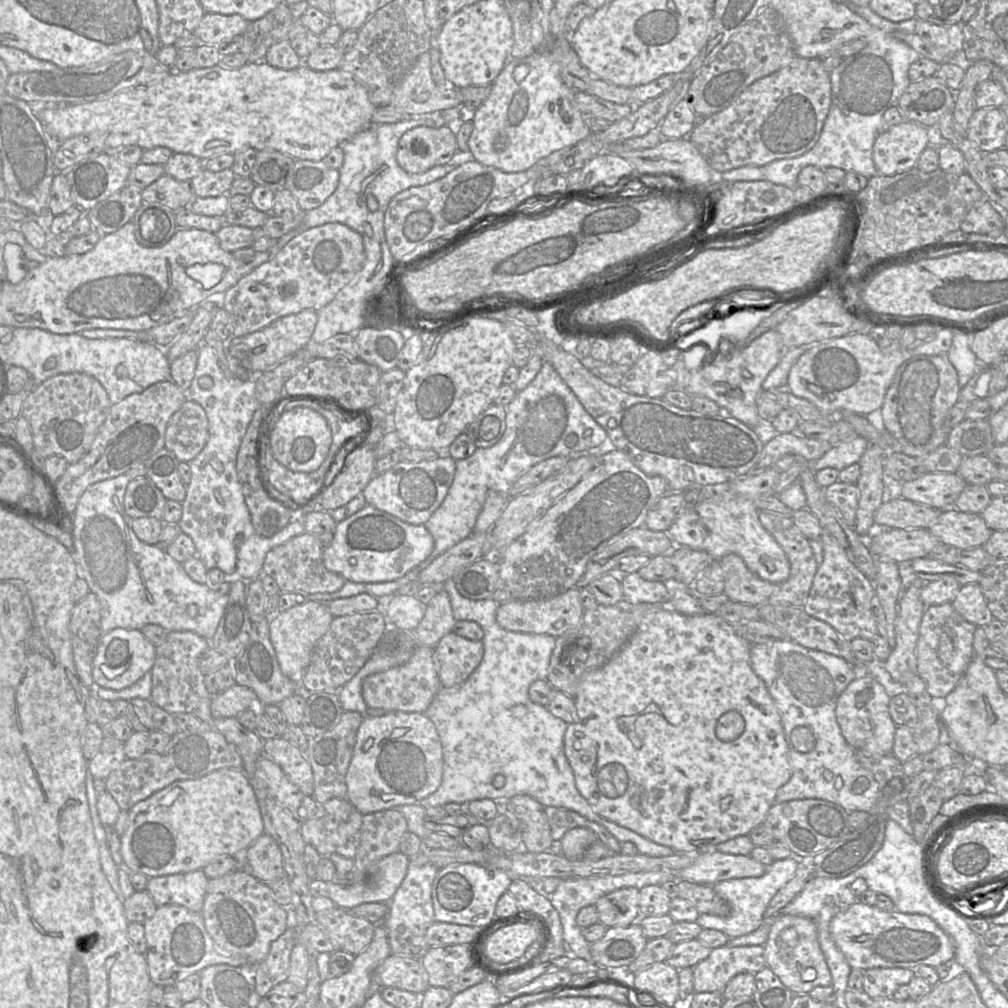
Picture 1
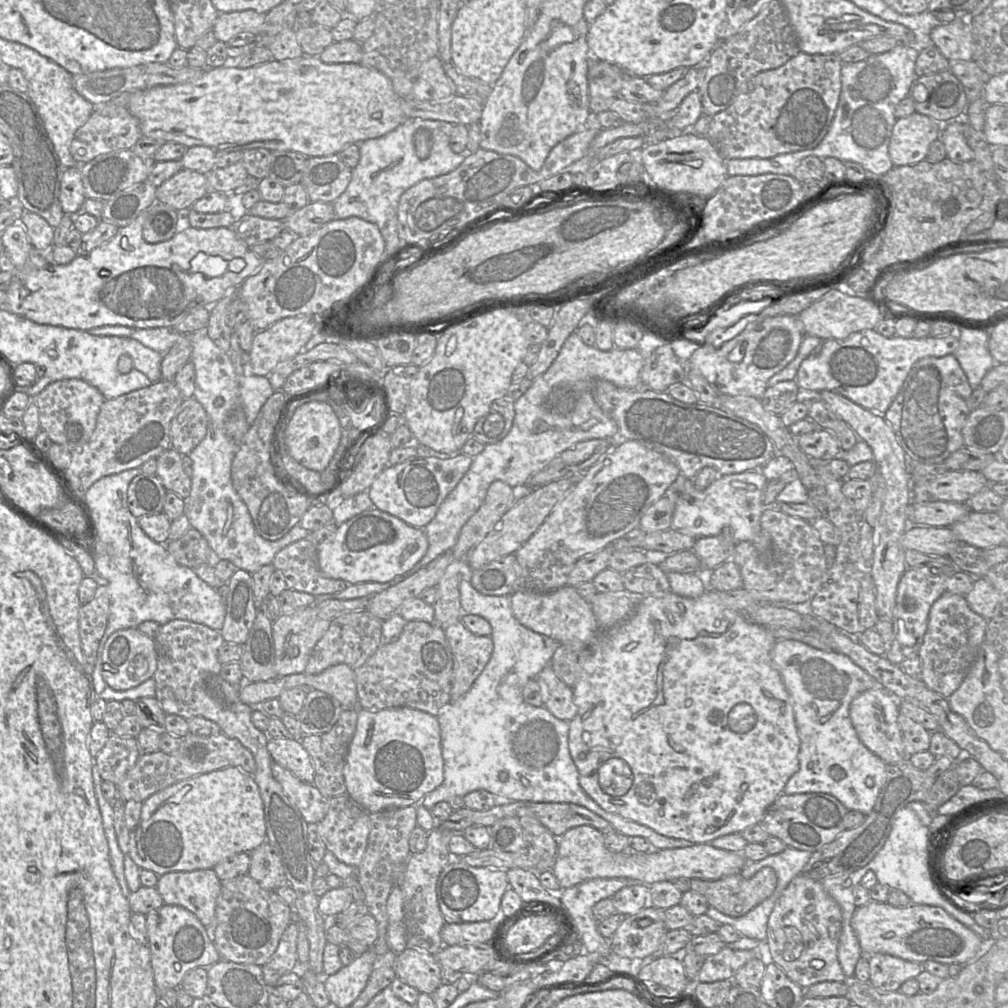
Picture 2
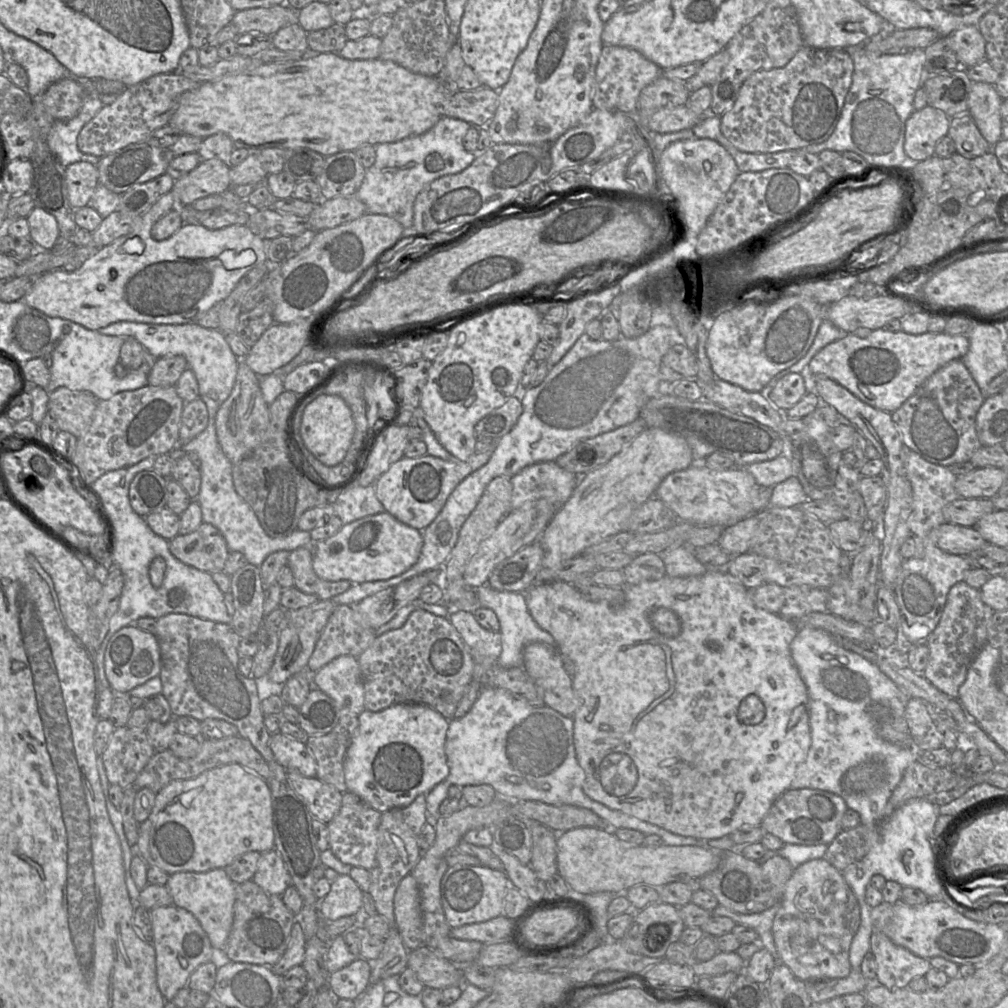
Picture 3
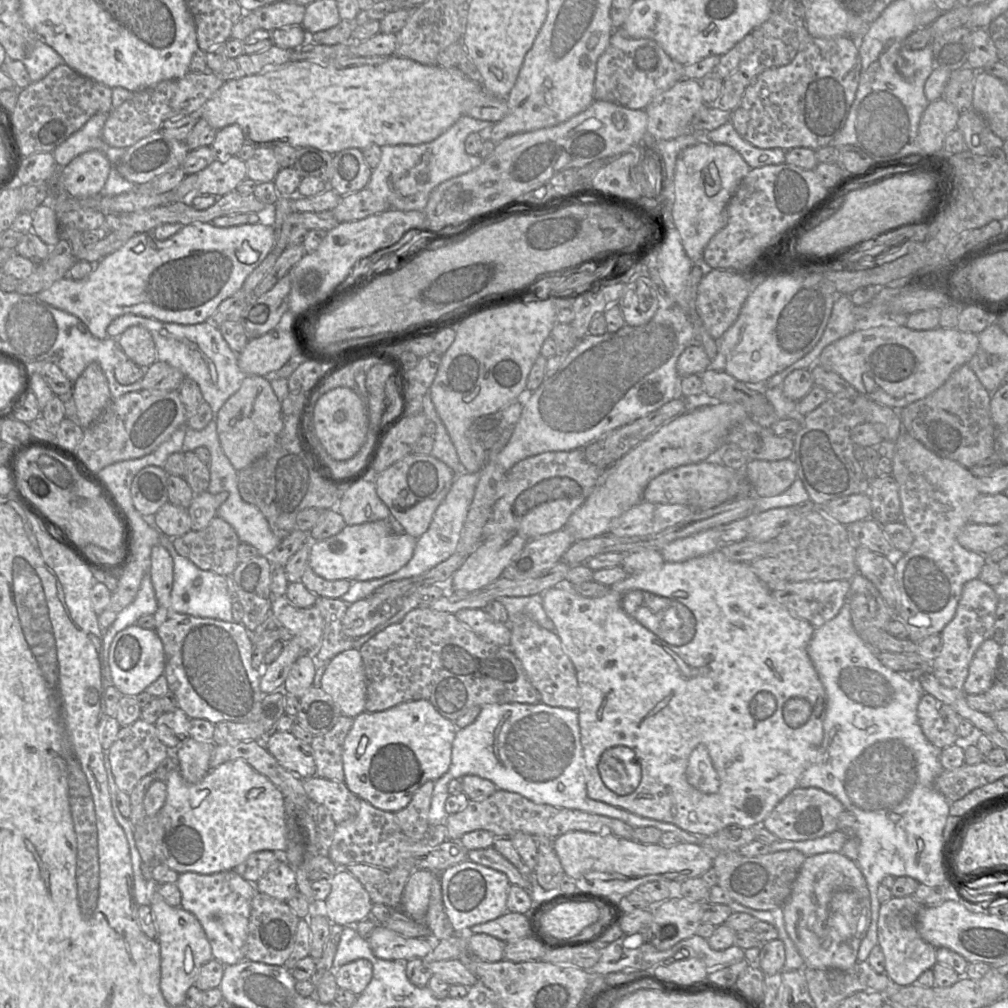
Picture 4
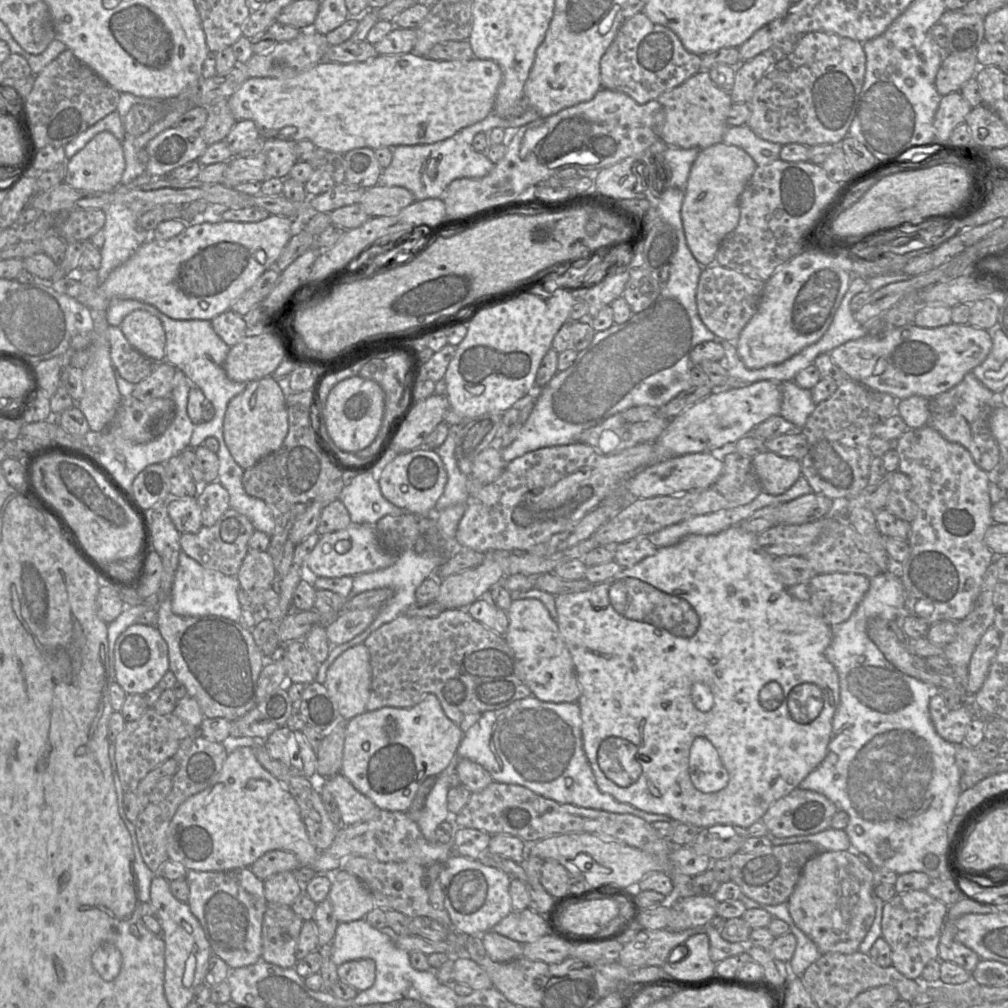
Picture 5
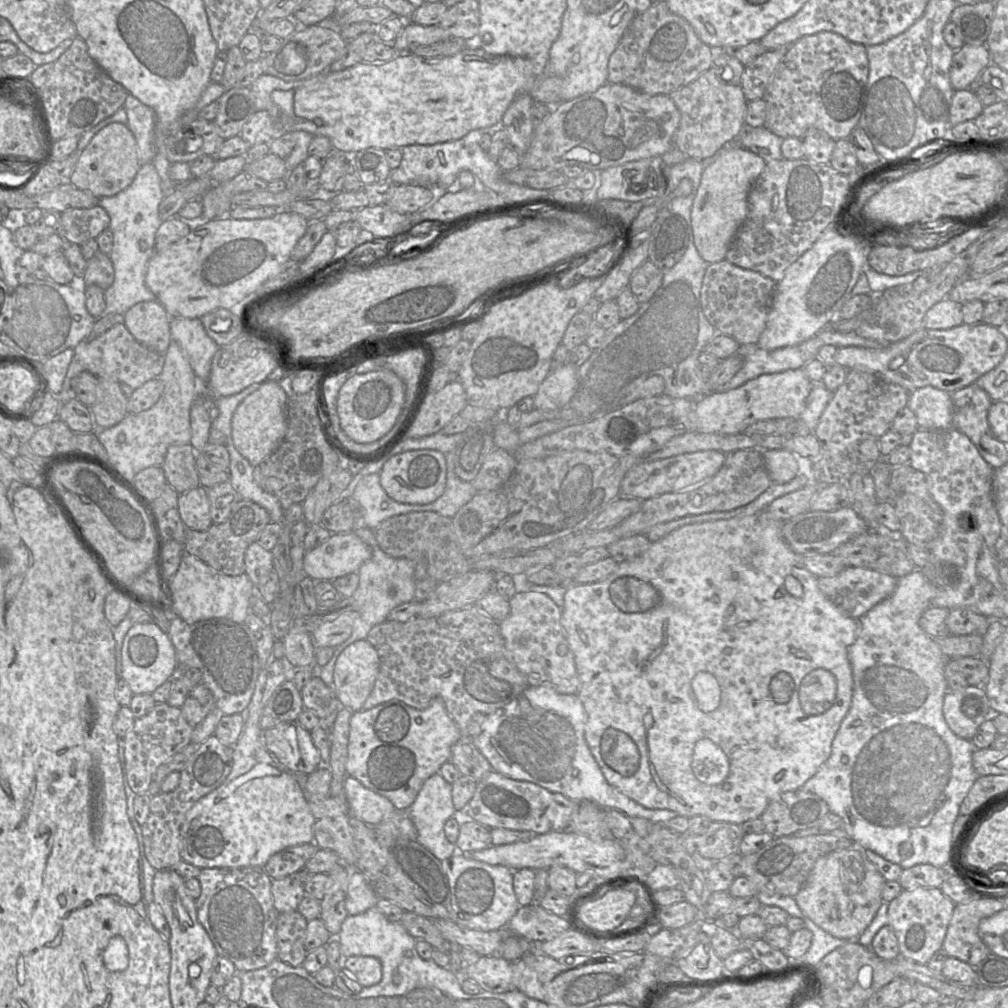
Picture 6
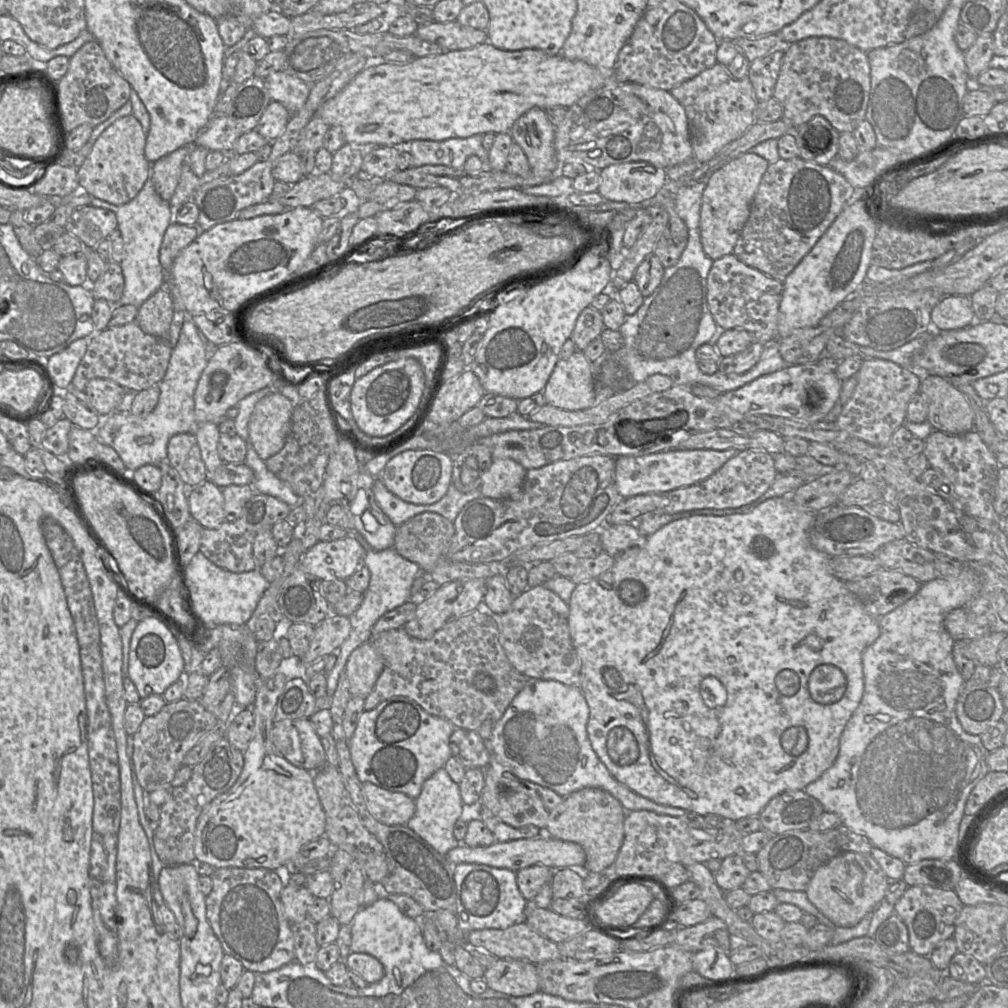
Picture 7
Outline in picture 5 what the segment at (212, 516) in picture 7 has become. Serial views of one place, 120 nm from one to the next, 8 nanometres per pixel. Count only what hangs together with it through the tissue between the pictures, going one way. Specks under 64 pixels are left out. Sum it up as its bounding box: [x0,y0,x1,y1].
[167,497,203,534]

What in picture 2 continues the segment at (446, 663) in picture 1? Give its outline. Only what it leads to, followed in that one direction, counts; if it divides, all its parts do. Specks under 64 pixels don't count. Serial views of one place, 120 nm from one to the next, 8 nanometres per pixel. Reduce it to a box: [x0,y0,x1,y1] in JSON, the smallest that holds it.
[445,620,494,701]

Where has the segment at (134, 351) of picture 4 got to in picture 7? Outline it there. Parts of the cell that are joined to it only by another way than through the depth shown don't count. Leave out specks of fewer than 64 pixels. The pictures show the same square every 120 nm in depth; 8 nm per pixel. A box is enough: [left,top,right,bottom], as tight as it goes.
[135,287,173,338]

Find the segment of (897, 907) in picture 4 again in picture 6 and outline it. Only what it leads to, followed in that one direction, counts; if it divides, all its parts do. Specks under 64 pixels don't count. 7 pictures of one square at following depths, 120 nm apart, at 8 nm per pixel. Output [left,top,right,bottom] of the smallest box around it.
[888,888,956,964]

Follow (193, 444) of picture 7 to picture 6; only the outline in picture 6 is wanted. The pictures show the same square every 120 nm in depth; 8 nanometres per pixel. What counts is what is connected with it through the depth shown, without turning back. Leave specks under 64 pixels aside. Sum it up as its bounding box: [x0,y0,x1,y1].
[161,443,200,494]

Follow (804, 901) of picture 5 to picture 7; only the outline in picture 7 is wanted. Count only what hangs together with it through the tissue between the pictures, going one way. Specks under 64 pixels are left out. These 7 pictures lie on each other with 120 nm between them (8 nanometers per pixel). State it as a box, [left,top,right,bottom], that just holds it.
[805,852,889,927]

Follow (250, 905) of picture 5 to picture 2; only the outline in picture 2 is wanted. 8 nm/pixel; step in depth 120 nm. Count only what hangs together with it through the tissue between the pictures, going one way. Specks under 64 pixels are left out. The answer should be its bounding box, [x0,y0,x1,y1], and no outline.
[156,869,222,927]

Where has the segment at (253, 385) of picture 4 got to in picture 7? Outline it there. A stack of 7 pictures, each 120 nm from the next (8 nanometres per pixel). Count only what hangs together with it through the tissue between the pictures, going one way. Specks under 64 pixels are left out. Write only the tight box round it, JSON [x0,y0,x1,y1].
[248,390,292,461]

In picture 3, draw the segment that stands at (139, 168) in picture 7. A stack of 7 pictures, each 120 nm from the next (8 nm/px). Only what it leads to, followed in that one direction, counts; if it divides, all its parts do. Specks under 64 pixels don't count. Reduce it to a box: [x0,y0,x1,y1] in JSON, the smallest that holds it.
[66,161,98,209]

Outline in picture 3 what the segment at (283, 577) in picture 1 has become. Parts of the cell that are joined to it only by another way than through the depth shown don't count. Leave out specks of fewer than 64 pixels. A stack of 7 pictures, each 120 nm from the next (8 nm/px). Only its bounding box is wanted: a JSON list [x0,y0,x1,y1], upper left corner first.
[287,545,352,600]

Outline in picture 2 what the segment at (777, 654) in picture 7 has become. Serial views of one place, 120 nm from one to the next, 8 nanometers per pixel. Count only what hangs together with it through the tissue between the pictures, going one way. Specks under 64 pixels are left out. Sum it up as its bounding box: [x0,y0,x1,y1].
[511,586,800,844]

